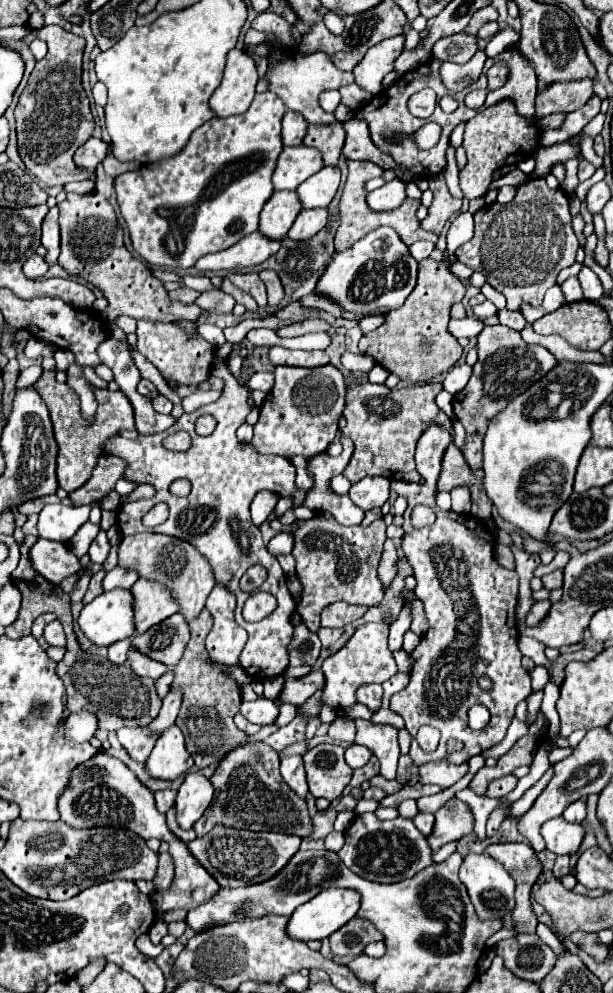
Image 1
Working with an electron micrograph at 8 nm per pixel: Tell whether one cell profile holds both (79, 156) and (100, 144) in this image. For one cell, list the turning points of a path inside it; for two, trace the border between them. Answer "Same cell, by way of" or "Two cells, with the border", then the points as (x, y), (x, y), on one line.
Same cell, by way of (89, 149)

